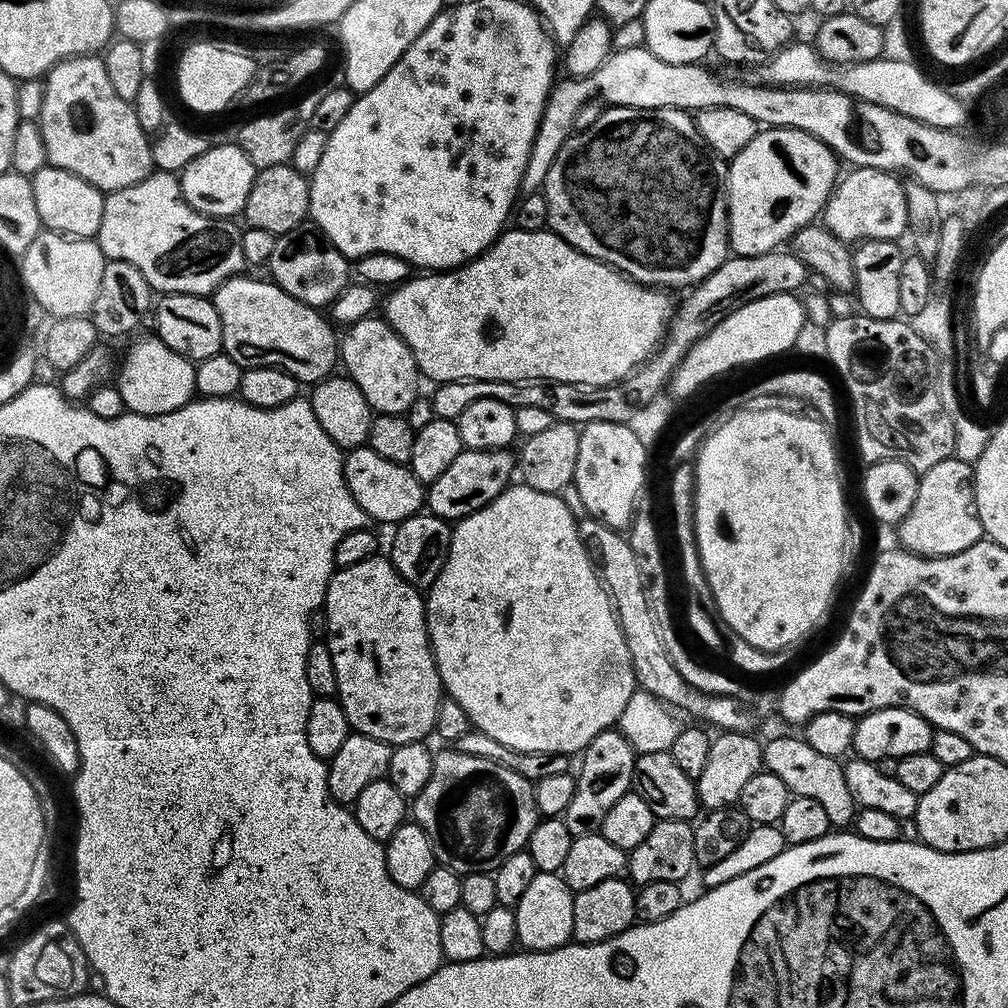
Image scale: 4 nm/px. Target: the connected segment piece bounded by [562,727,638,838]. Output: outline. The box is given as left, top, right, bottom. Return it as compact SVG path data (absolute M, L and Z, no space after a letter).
M615 727L599 732L579 753L580 773L575 773L576 785L570 794L570 806L566 806L563 819L566 830L573 838L600 831L606 813L622 798L622 794L633 791L634 766L638 753L623 733Z

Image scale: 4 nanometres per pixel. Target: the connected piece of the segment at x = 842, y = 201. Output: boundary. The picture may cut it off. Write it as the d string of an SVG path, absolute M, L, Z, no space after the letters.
M853 167L848 177L833 188L824 203L822 223L837 240L863 242L866 240L899 241L908 230L907 202L904 184L899 175L882 169Z

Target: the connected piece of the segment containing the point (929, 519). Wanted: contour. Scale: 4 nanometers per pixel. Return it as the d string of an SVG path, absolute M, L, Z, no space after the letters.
M955 458L943 460L923 472L919 482L914 506L898 525L899 547L919 556L949 556L966 550L966 546L974 546L984 536L984 527L976 513L973 465Z

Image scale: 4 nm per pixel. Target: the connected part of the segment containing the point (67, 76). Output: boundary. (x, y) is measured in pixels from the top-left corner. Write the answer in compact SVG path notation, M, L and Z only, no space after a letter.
M99 55L69 56L43 77L44 97L38 123L48 164L70 170L107 194L142 182L153 171L149 133L138 126L138 114L129 101L118 98Z

